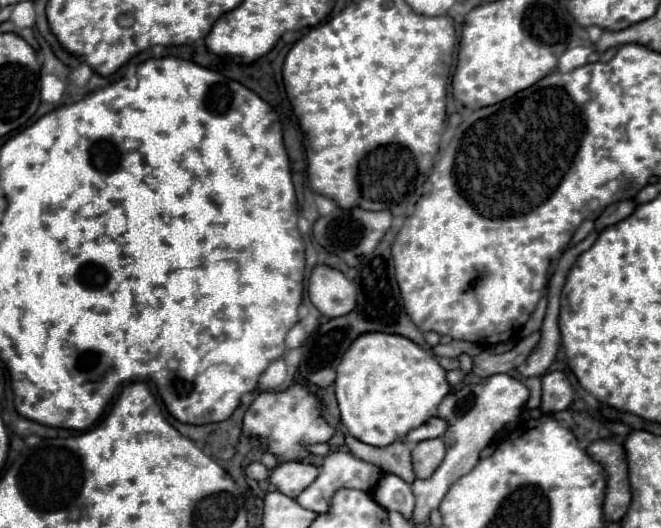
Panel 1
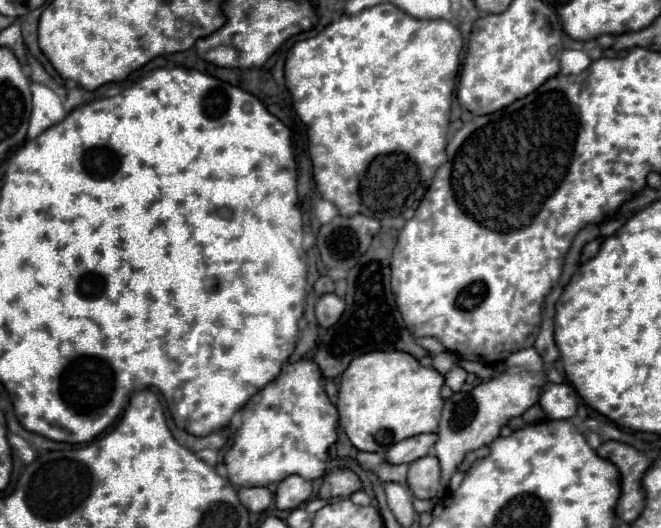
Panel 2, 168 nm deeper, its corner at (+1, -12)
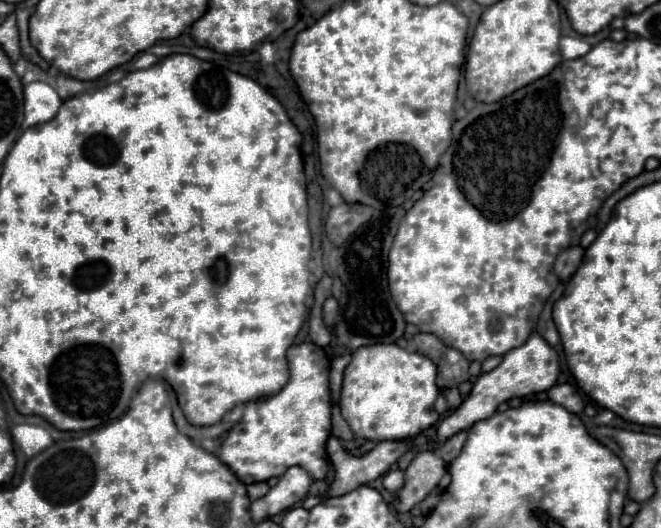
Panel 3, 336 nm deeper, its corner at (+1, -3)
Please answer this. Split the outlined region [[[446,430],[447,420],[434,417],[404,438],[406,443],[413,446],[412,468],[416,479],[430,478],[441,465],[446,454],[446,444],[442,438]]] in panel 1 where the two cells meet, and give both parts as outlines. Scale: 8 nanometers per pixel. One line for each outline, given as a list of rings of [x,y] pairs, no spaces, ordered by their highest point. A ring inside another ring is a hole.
[[[434,417],[427,420],[421,427],[415,428],[415,430],[409,432],[408,436],[404,438],[404,441],[414,446],[416,442],[422,442],[430,438],[443,437],[446,430],[448,430],[447,420],[440,417]]]
[[[442,437],[416,442],[412,447],[412,468],[416,479],[430,478],[446,454]]]

